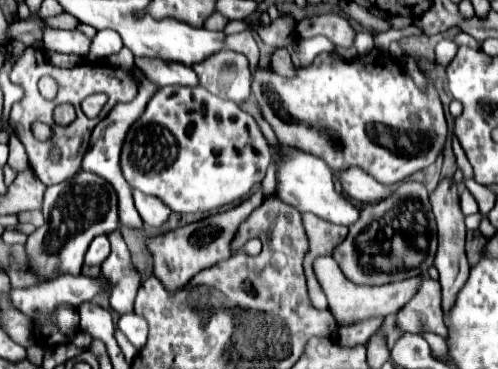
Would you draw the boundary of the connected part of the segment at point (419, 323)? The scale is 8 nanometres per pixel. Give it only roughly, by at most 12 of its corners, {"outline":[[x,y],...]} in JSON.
{"outline":[[430,276],[398,312],[396,328],[446,338],[440,284]]}

